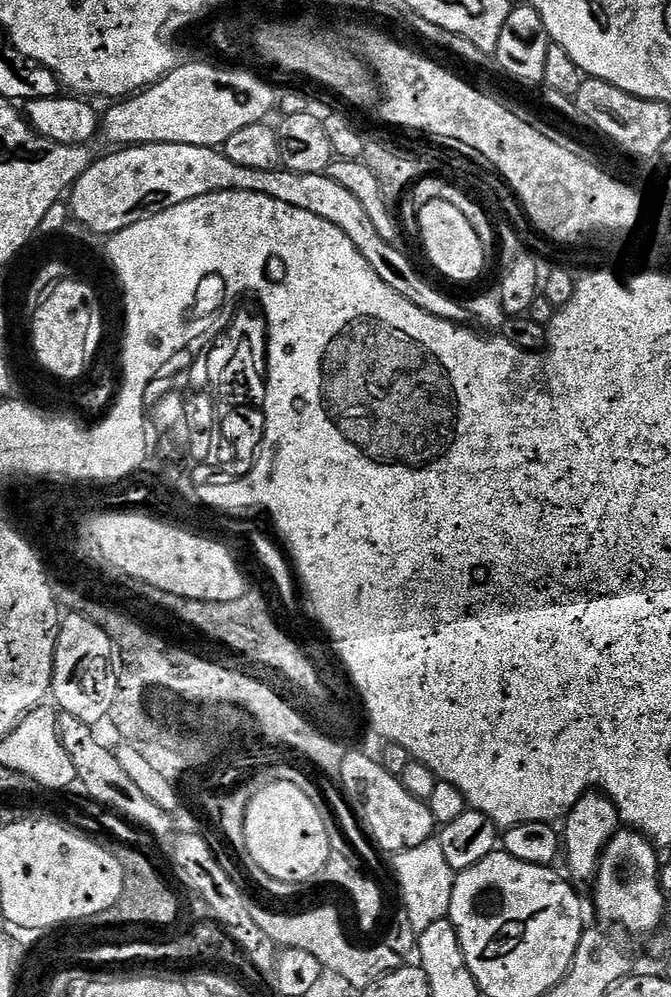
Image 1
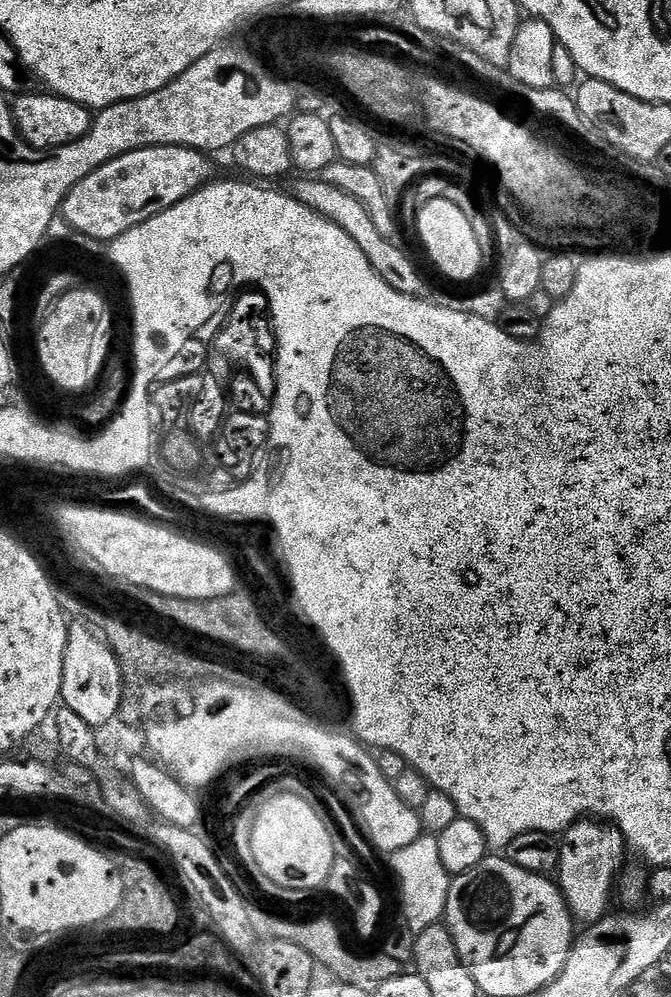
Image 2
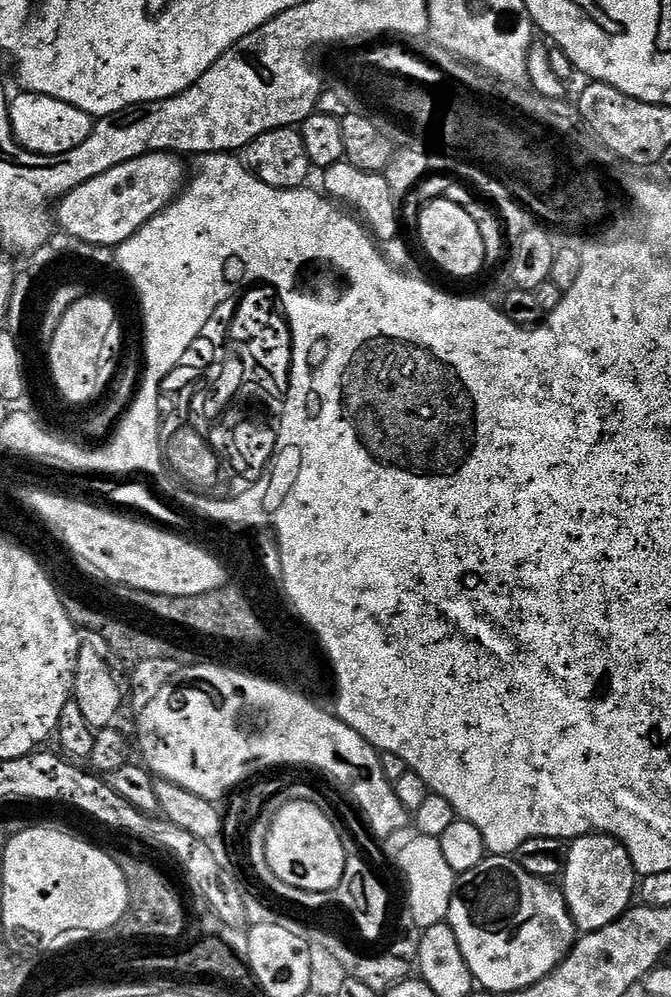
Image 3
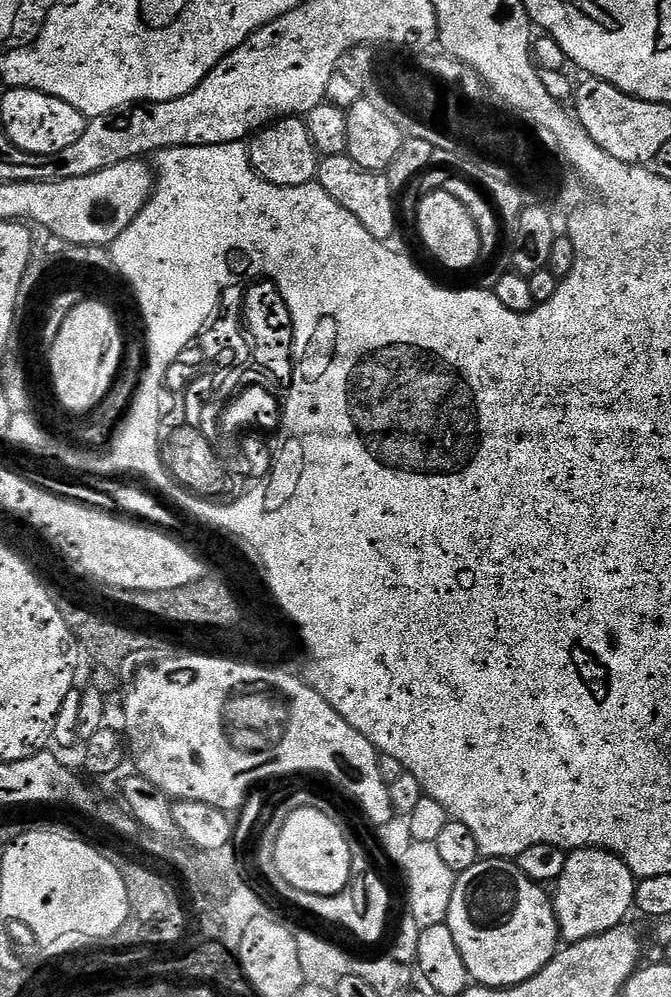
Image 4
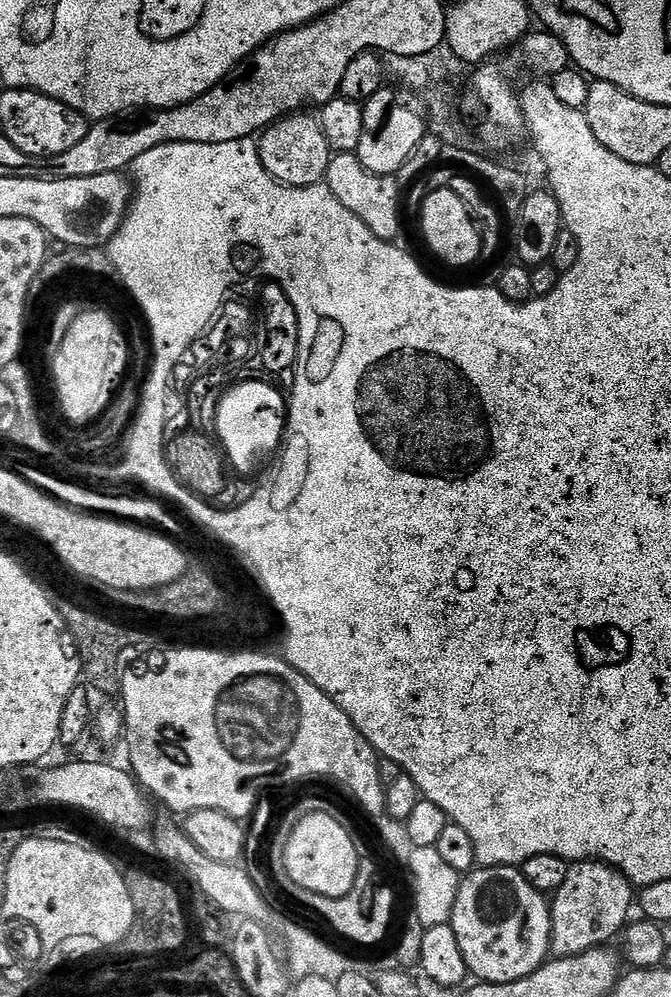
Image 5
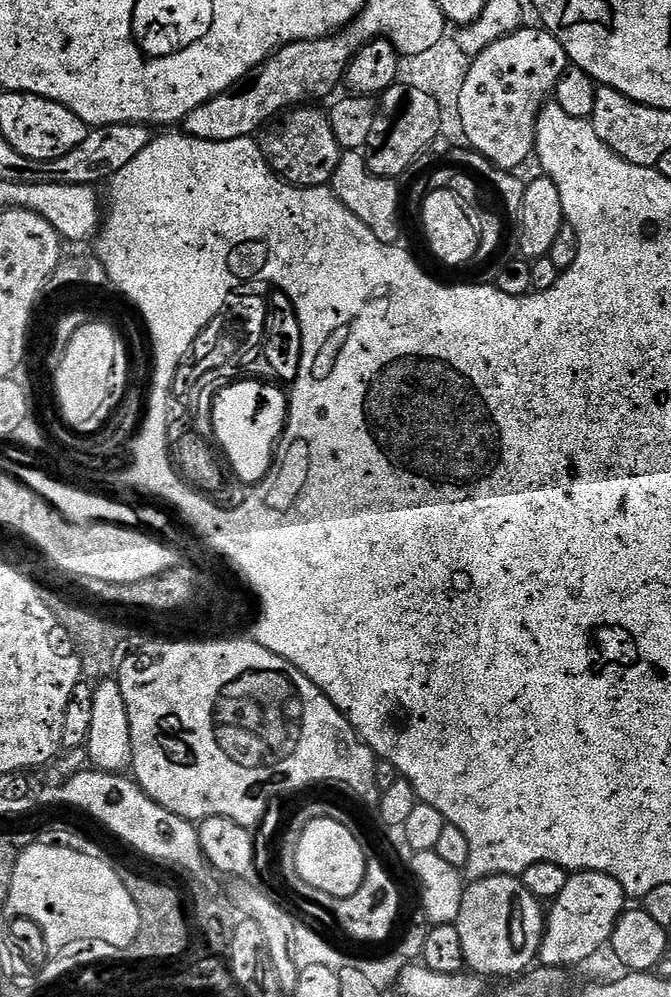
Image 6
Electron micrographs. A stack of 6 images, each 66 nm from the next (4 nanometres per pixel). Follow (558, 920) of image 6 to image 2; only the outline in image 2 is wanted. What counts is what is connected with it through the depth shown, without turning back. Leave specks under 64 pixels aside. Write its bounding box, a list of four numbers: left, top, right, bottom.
[558,818,626,925]

